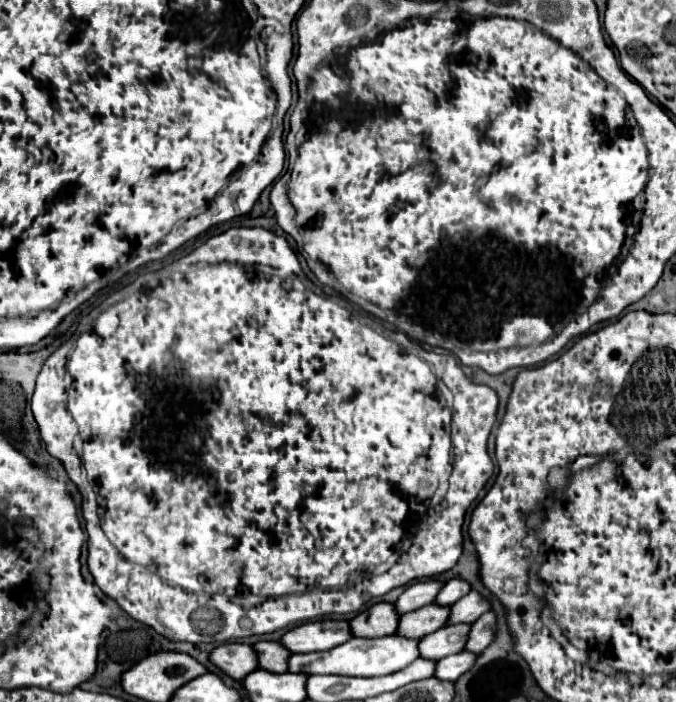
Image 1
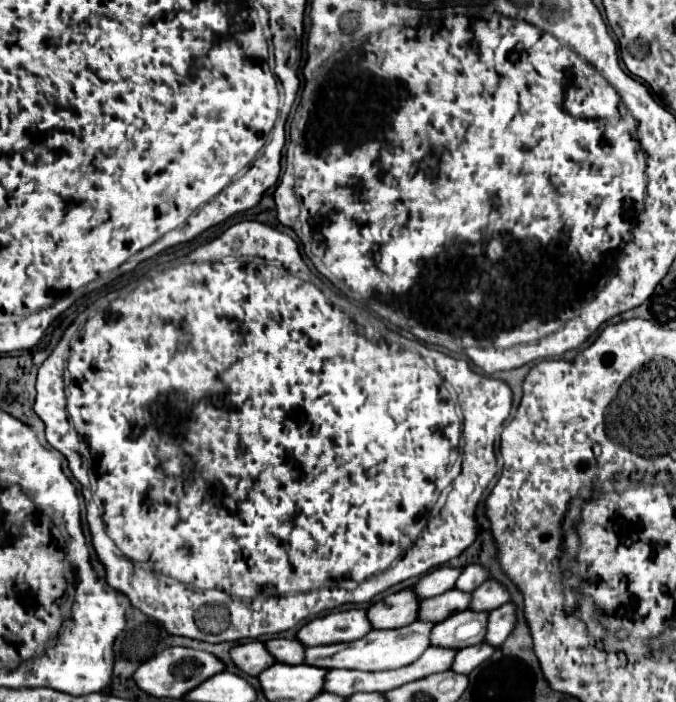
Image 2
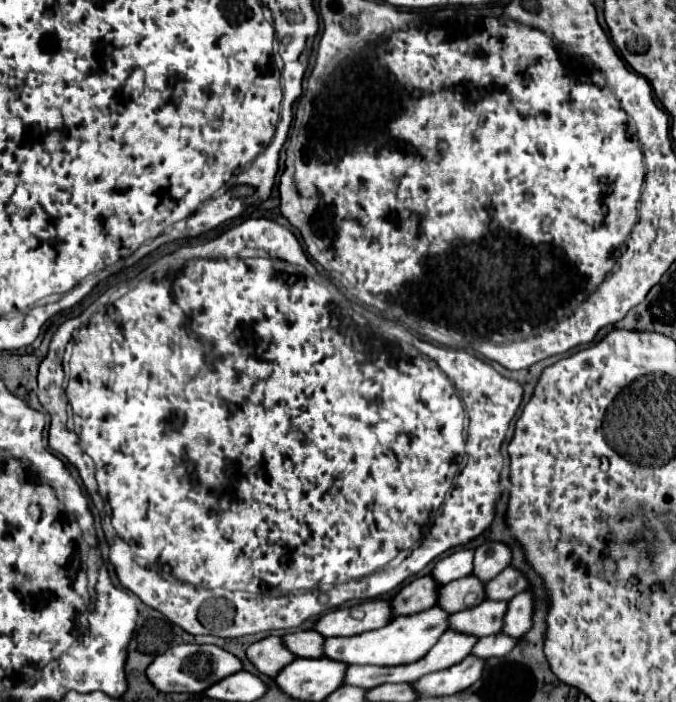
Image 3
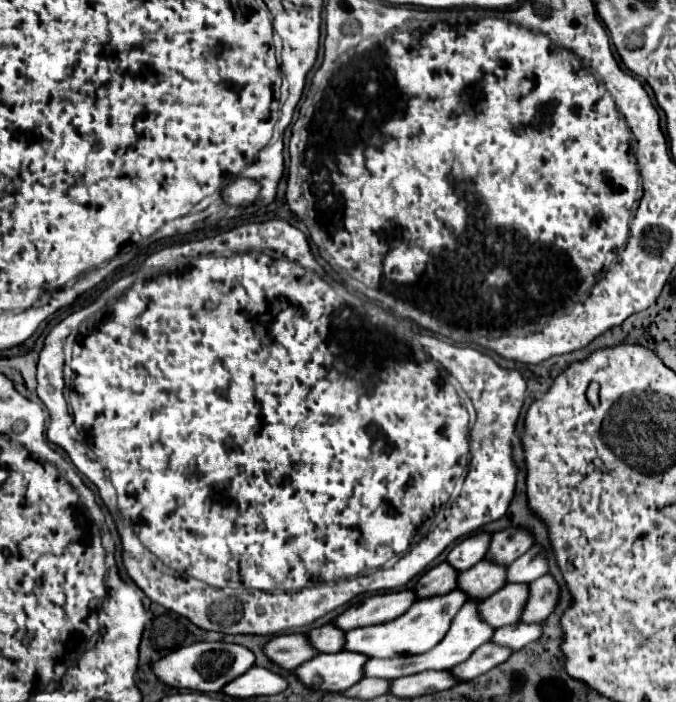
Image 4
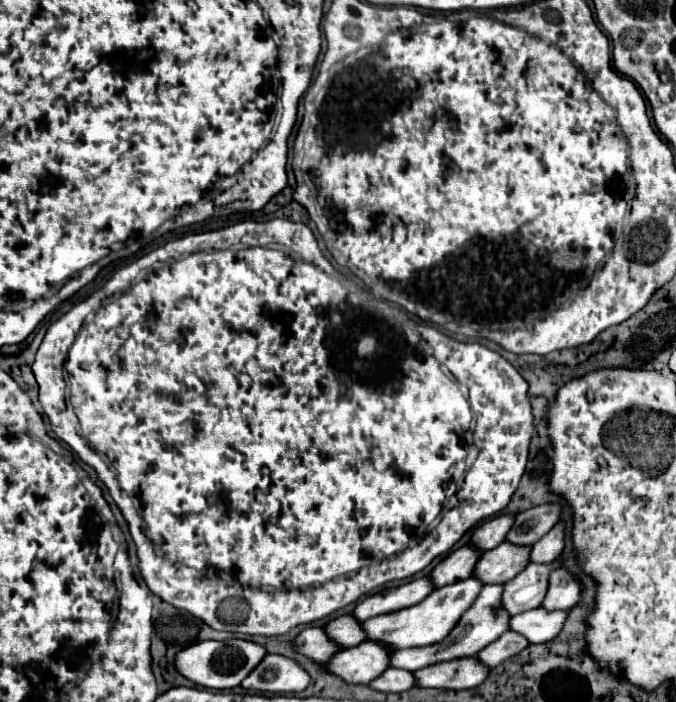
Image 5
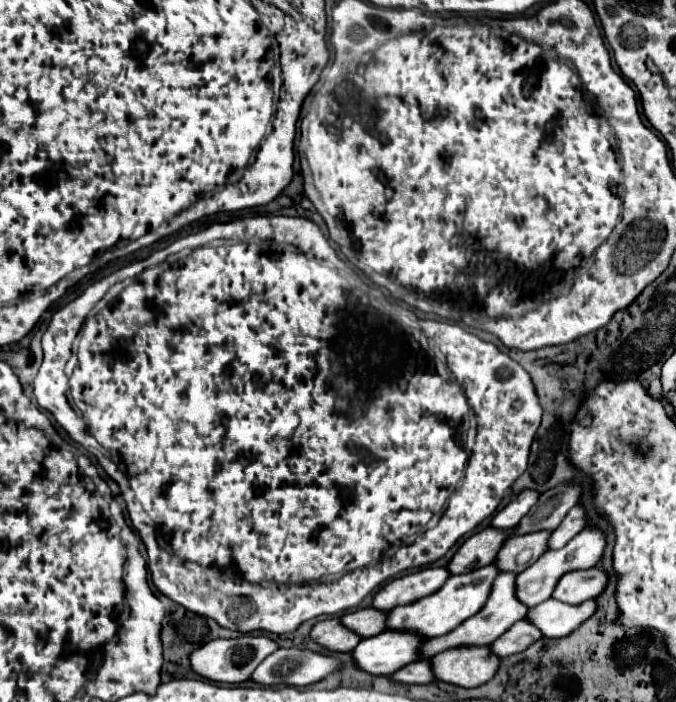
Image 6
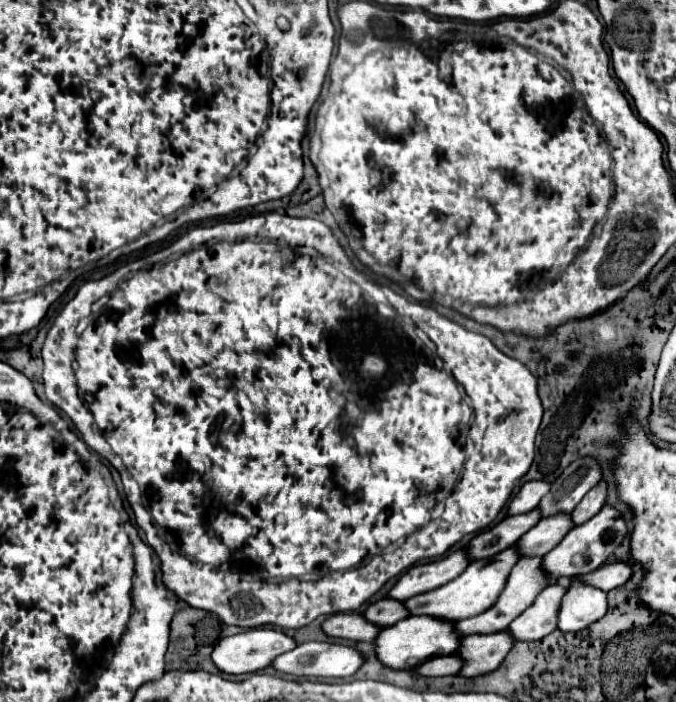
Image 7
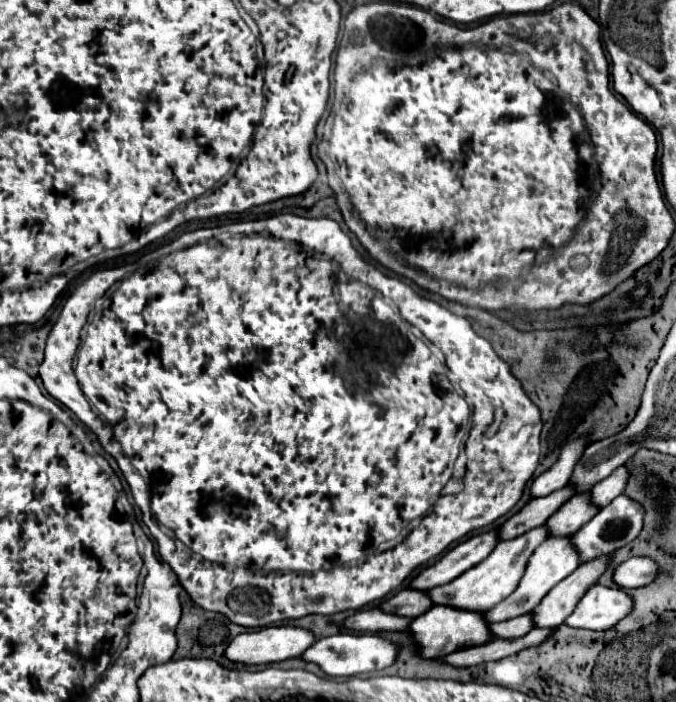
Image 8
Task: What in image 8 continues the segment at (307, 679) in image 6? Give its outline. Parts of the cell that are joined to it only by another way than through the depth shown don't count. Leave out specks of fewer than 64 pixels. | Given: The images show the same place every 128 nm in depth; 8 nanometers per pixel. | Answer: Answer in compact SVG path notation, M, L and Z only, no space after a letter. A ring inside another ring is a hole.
M334 634L316 640L316 644L310 646L302 658L306 662L318 664L328 676L356 676L392 666L396 662L398 652L400 646L396 642L382 638L378 634Z

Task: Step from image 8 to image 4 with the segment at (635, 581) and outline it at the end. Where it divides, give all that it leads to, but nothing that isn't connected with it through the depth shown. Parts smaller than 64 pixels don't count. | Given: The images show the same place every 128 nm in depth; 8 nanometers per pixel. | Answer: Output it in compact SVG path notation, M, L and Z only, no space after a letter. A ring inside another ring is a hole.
M546 574L530 584L530 598L526 602L522 622L544 622L556 608L556 600L560 598L560 586L554 576Z

